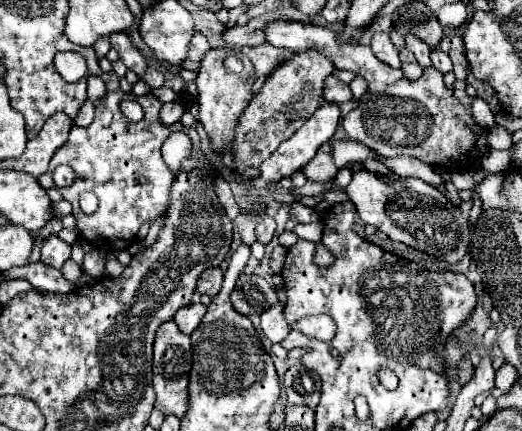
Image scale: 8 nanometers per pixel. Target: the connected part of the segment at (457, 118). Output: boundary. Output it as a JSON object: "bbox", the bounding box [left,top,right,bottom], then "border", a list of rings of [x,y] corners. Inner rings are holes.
{"bbox":[262,20,488,170],"border":[[[272,20],[262,28],[262,32],[266,42],[288,48],[290,52],[316,48],[330,56],[338,70],[354,70],[368,82],[368,88],[356,102],[354,110],[342,118],[342,128],[350,140],[362,142],[386,158],[412,156],[446,170],[466,170],[470,164],[488,154],[488,128],[476,124],[472,110],[454,98],[452,90],[444,84],[442,74],[434,70],[434,66],[426,68],[418,80],[410,82],[402,76],[402,70],[394,70],[380,62],[370,46],[360,46],[356,40],[340,44],[336,34],[324,26],[296,20]]]}

